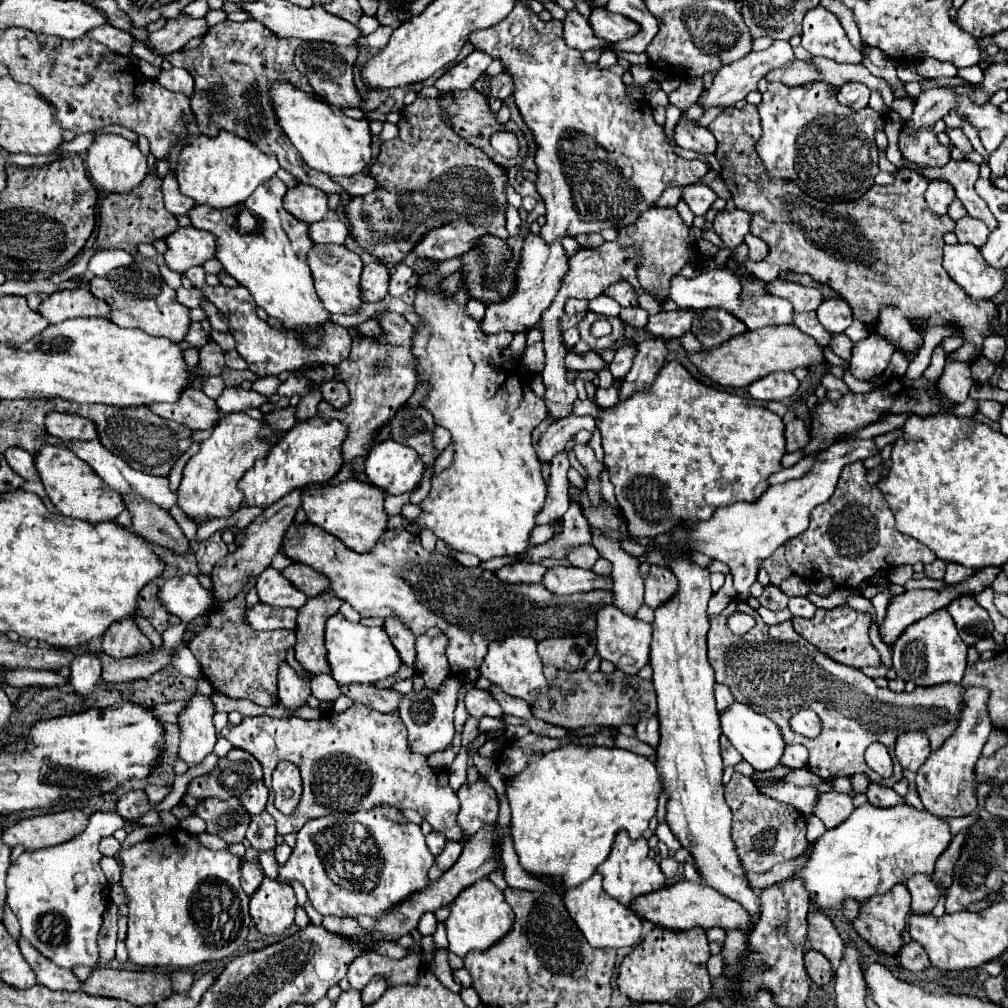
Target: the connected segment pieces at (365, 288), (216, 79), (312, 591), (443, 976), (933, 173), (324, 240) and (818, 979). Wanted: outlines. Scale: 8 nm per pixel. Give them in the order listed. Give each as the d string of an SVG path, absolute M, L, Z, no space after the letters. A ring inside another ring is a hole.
M371 262L363 266L361 272L361 298L365 302L377 302L383 300L389 286L389 270L381 262Z
M247 20L247 22L221 22L213 28L207 30L207 34L203 36L201 44L189 52L189 58L191 58L191 76L195 80L195 94L191 98L191 110L197 118L197 126L199 126L199 132L201 134L209 134L209 136L215 136L219 130L229 130L249 142L253 142L261 152L273 152L279 166L285 168L287 172L291 172L299 182L303 184L309 184L309 186L315 186L323 192L331 192L331 194L343 194L343 188L333 182L327 174L321 174L309 166L305 166L305 162L301 160L301 156L297 154L297 148L287 140L287 136L281 132L277 120L275 120L275 114L273 114L273 108L271 108L271 100L269 100L269 88L273 82L277 80L289 80L291 84L295 84L297 88L301 88L303 92L307 94L313 94L309 82L299 82L295 80L293 76L301 76L297 74L297 68L293 66L293 54L297 50L297 44L295 40L283 40L283 38L277 38L275 34L271 34L269 28L261 26L261 22L257 20Z
M299 562L289 564L287 568L281 570L281 574L285 574L285 578L293 586L297 586L297 590L305 592L311 598L325 592L325 590L329 590L329 580L323 574L315 572L313 568L305 566L305 564L299 564Z
M439 950L435 954L433 962L429 964L429 970L438 978L438 980L452 992L459 993L461 985L454 980L453 973L448 963L448 950Z
M951 160L947 162L943 168L927 168L923 170L923 176L927 180L947 180L953 184L957 198L961 200L961 204L965 206L967 214L973 218L979 218L981 222L985 222L989 226L989 230L997 228L997 220L993 218L991 210L985 206L985 200L977 196L973 184L979 176L979 164L969 162L969 160Z
M319 220L309 226L309 238L315 244L343 244L349 236L349 228L341 220Z
M809 950L805 954L805 970L817 986L825 986L835 978L833 966L829 966L829 960L823 954L819 954L817 950Z

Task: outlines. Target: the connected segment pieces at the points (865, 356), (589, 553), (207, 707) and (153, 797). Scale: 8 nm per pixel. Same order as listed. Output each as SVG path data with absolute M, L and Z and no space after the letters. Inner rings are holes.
M871 332L865 340L853 344L849 372L859 380L871 380L873 376L881 374L887 368L893 352L895 346L889 346L885 338Z
M579 546L577 550L569 550L567 558L571 560L573 566L589 570L589 568L593 568L593 564L597 562L599 554L597 554L597 550L595 550L593 546Z
M195 692L179 718L181 728L181 744L179 744L179 756L189 764L197 766L203 762L203 758L213 752L213 746L217 742L217 730L213 726L213 702L209 696L203 696Z
M147 786L147 788L145 788L145 794L147 794L147 798L149 798L151 804L161 802L169 792L171 792L169 786Z

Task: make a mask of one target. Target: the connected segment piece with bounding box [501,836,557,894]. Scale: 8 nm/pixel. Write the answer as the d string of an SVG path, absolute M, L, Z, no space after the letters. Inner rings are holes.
M511 837L503 838L501 842L501 857L504 867L505 880L509 887L543 892L544 894L557 893L551 886L537 880L524 871L519 864Z

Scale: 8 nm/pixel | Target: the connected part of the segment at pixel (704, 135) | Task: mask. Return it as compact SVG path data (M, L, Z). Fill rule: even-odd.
M679 120L675 128L675 144L697 154L713 154L717 144L707 128L695 126L691 120Z

